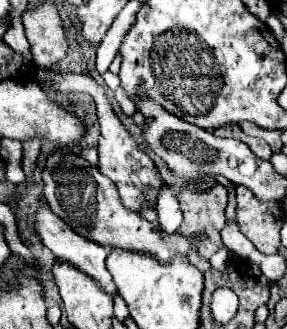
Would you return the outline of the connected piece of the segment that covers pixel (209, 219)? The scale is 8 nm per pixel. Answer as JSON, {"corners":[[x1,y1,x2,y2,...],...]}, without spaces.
{"corners":[[214,185,208,191,200,189,182,189,178,195,180,207,184,211,184,221,180,225,182,235,192,235,198,231,206,233,206,239,200,241,198,249,204,259,210,259,218,249,224,247,220,233,226,227,226,189]]}

